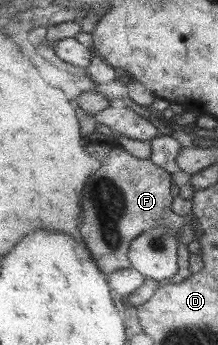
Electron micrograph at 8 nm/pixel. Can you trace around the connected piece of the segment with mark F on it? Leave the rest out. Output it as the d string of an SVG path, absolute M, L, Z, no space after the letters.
M111 144L108 159L88 178L84 187L84 215L80 224L80 237L95 256L104 273L132 268L129 251L132 242L148 230L170 226L182 229L195 221L194 215L174 213L172 197L173 178L170 172L156 165L151 159L138 159L124 148Z

